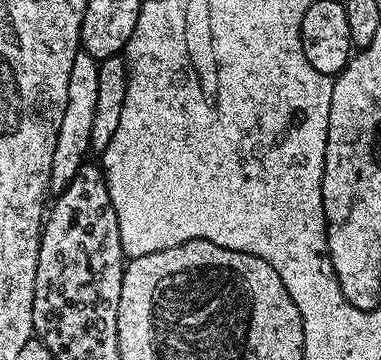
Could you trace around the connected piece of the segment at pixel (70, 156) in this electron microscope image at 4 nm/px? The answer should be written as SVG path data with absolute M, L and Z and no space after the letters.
M78 51L72 58L72 71L68 73L68 102L64 106L64 119L60 121L60 130L56 134L56 151L52 153L52 170L50 171L50 192L63 192L76 178L82 164L87 163L91 155L92 121L96 115L96 98L98 97L100 70L99 61L84 52Z

